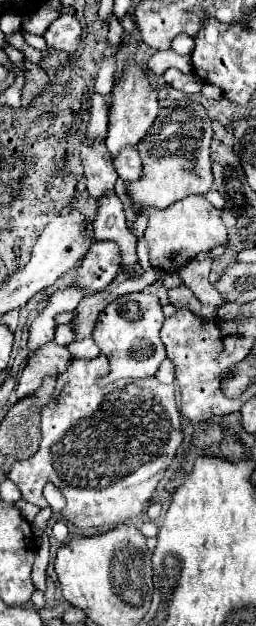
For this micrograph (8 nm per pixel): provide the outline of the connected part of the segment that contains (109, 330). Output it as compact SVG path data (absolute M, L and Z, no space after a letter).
M137 292L137 294L125 294L119 300L111 302L101 314L95 324L93 342L99 346L99 350L109 358L111 364L111 378L133 378L143 380L149 376L155 376L159 364L165 360L163 344L159 340L159 328L163 326L163 310L161 302L153 294Z

